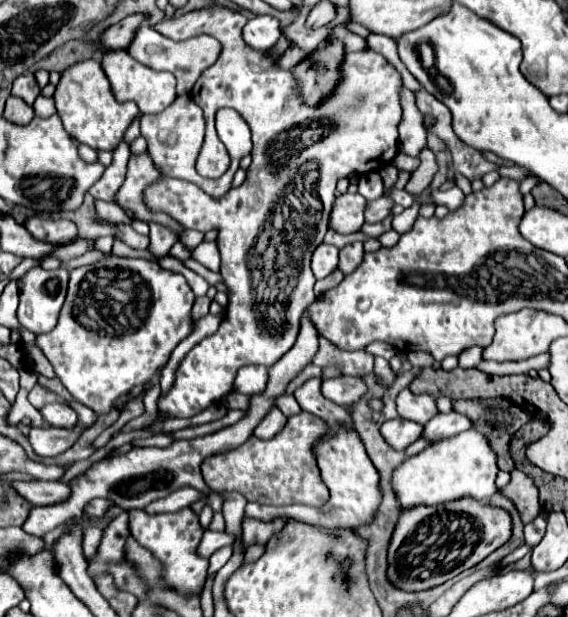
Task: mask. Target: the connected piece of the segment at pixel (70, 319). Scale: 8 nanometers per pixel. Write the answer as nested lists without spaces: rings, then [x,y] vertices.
[[[107,256],[91,266],[71,270],[69,290],[59,322],[51,332],[37,338],[37,346],[41,346],[43,354],[53,364],[65,388],[73,388],[73,398],[95,410],[99,416],[109,412],[121,394],[149,382],[159,366],[167,364],[173,348],[191,334],[193,302],[195,294],[189,290],[189,284],[181,274],[163,270],[157,262],[143,258]]]

